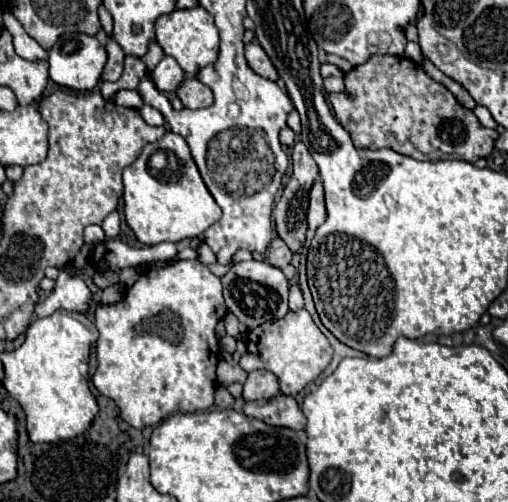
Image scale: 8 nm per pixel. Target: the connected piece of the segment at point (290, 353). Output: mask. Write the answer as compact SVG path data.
M306 309L288 311L288 315L278 321L266 321L266 325L258 325L258 329L248 329L248 341L252 339L256 339L256 343L246 343L246 353L240 359L240 367L248 373L254 369L272 371L278 377L280 393L284 395L298 395L328 367L332 359L328 339L316 327Z

